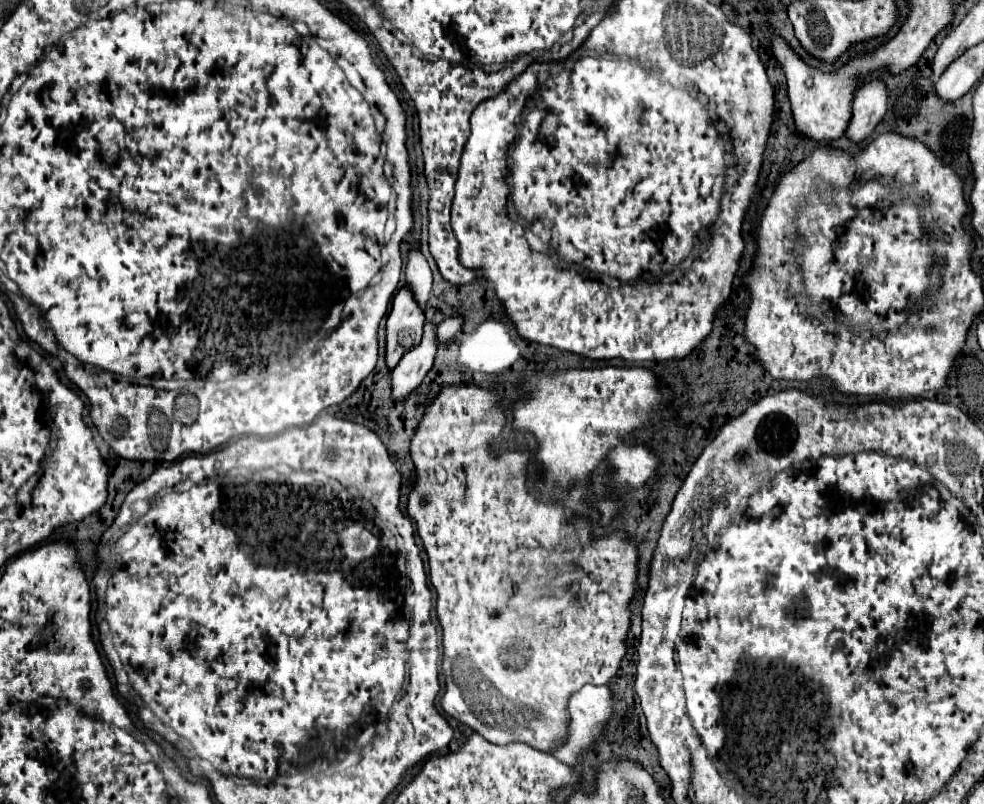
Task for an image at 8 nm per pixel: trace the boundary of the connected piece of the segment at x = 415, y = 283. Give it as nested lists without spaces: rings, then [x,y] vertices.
[[[413,248],[407,254],[405,278],[407,278],[407,286],[411,286],[411,290],[415,294],[415,300],[425,308],[425,304],[431,296],[433,276],[431,276],[431,268],[429,268],[429,264],[419,248]]]

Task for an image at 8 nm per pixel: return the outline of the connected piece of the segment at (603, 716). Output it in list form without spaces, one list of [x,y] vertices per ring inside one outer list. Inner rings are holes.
[[[585,684],[579,692],[573,692],[569,696],[569,724],[567,724],[567,734],[563,738],[563,744],[559,748],[553,750],[553,756],[559,758],[565,764],[577,764],[577,758],[581,756],[581,752],[587,750],[587,746],[599,738],[603,724],[611,718],[613,714],[613,700],[611,700],[611,692],[607,686],[595,686],[595,684]]]

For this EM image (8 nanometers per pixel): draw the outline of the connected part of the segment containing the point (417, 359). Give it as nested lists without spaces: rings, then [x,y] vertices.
[[[425,320],[421,344],[411,348],[407,354],[403,354],[399,364],[393,368],[391,382],[393,382],[395,398],[403,398],[409,392],[413,392],[423,382],[425,374],[431,370],[433,360],[435,360],[435,352],[439,346],[437,326],[439,324],[433,320]]]

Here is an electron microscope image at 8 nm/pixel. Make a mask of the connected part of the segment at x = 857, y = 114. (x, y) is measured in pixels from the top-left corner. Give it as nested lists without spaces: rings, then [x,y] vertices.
[[[871,80],[865,84],[853,100],[853,116],[847,128],[847,134],[853,142],[867,138],[877,122],[885,116],[887,110],[887,88],[883,80]]]

